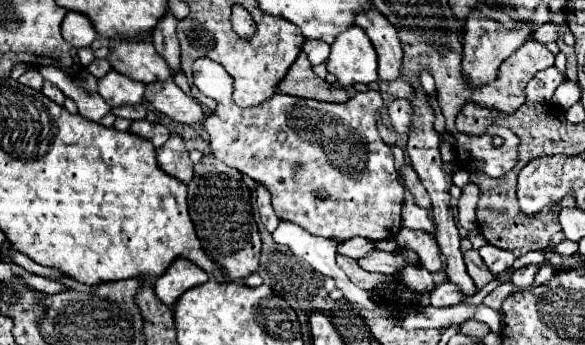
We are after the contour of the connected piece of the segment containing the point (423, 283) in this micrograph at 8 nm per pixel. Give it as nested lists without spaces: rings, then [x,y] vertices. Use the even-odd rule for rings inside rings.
[[[407,267],[403,271],[403,281],[409,289],[413,289],[415,293],[429,293],[435,283],[433,283],[433,275],[425,271],[425,267]]]

